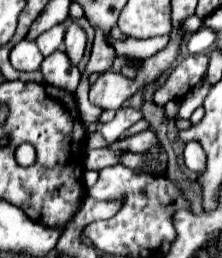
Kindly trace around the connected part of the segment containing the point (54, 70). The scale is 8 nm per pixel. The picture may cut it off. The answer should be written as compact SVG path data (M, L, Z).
M56 50L50 56L44 58L40 70L44 72L44 80L56 88L66 90L68 94L74 94L80 82L80 72L78 68L72 64L72 60L68 60L66 52Z

